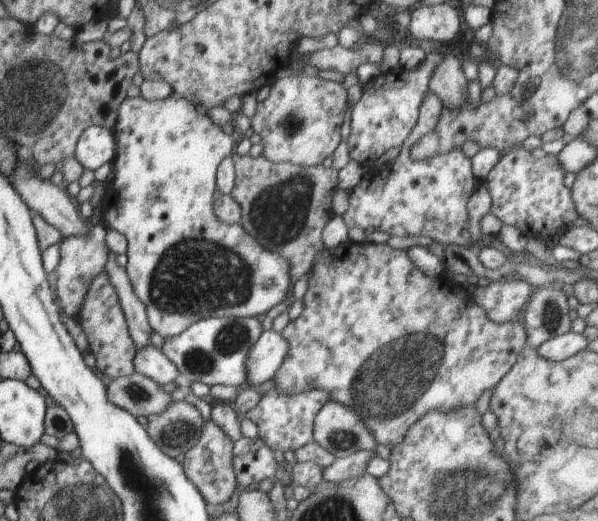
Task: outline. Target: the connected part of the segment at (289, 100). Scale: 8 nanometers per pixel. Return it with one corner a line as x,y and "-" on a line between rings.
290,75
289,77
277,79
272,84
272,89
270,90
270,94
268,94
268,98
264,100
264,102
258,103
256,106
256,114
252,116
252,130
254,133
258,134
262,139
261,144
264,147
263,157
266,158
268,161
274,163
293,163
294,165
300,167
310,167
310,166
317,166
322,165
324,160
331,156
338,145
341,142
341,128
344,122
344,118
346,118
346,111
348,108
348,91
344,88
344,84
340,84
340,82
334,82
334,80
323,80
320,77
306,77
305,75

